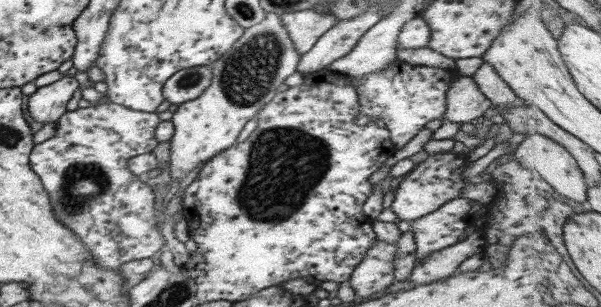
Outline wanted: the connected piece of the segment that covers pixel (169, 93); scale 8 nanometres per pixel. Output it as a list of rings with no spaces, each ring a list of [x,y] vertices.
[[[210,66],[185,68],[170,76],[163,88],[163,98],[171,104],[180,105],[199,98],[212,82]]]

